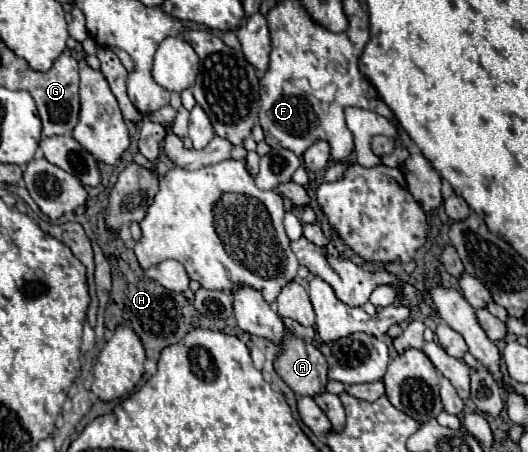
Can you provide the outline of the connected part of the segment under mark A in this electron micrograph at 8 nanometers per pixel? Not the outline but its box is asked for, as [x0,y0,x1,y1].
[273,331,327,397]

